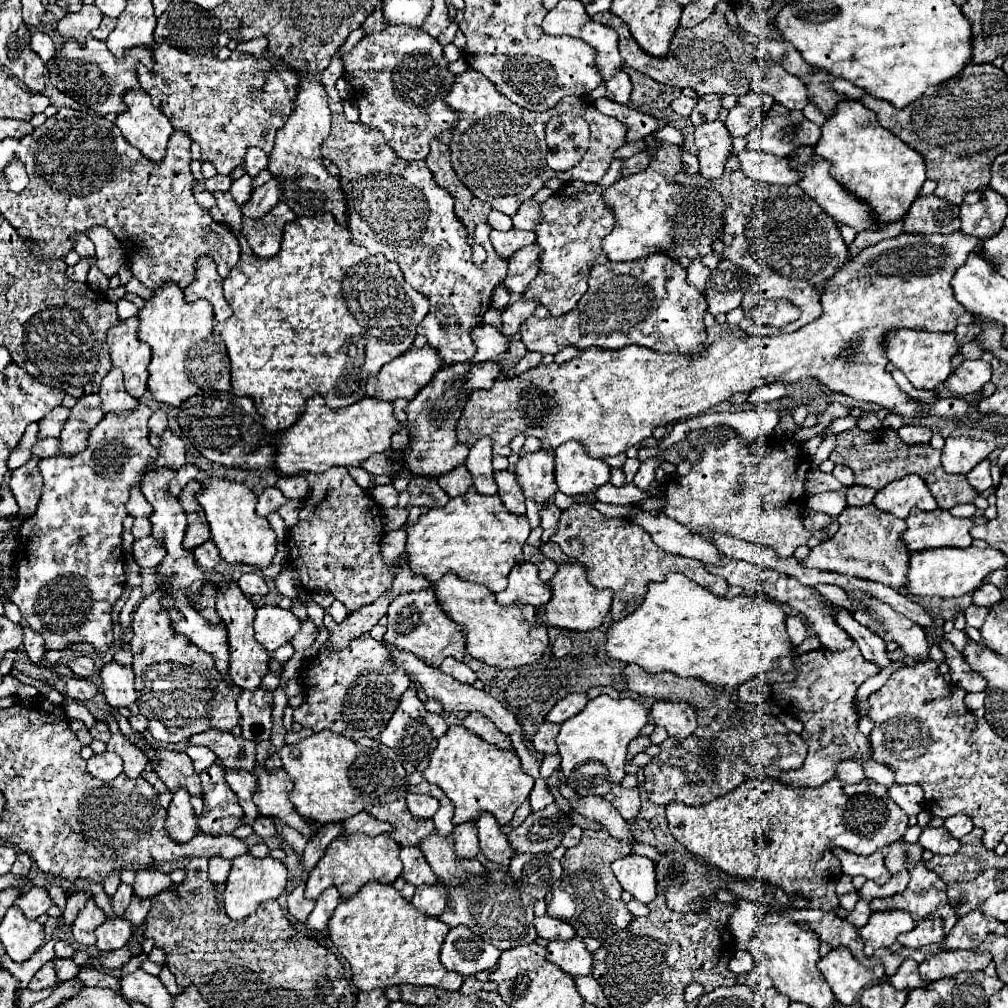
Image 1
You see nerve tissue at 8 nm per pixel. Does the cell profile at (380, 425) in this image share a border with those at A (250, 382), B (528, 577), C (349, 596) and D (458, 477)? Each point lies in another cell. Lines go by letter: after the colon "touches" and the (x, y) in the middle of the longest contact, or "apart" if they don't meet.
A: touches (323, 402)
B: apart
C: touches (323, 472)
D: apart

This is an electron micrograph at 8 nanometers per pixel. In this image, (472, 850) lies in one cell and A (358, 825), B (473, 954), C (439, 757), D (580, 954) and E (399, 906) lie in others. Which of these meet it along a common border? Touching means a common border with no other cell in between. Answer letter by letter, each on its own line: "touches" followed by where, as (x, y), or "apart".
A: apart
B: apart
C: touches (463, 822)
D: apart
E: apart

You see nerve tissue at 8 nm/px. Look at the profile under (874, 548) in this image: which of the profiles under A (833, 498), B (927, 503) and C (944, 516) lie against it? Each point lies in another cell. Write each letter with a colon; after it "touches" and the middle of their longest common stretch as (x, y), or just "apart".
A: touches (841, 511)
B: touches (887, 512)
C: touches (904, 540)

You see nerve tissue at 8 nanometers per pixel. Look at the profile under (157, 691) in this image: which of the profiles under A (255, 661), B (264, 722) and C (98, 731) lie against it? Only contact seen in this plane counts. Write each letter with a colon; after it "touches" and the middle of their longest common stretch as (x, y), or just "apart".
A: touches (234, 684)
B: touches (237, 709)
C: apart

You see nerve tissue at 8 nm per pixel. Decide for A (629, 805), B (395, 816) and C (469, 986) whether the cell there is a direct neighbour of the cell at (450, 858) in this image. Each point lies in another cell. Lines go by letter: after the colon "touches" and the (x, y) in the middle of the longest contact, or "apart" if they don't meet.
A: apart
B: touches (423, 838)
C: apart

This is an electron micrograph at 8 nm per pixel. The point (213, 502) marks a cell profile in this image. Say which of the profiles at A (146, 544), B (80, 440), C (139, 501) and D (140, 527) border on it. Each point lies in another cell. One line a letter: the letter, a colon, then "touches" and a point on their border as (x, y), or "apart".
A: apart
B: apart
C: apart
D: apart

